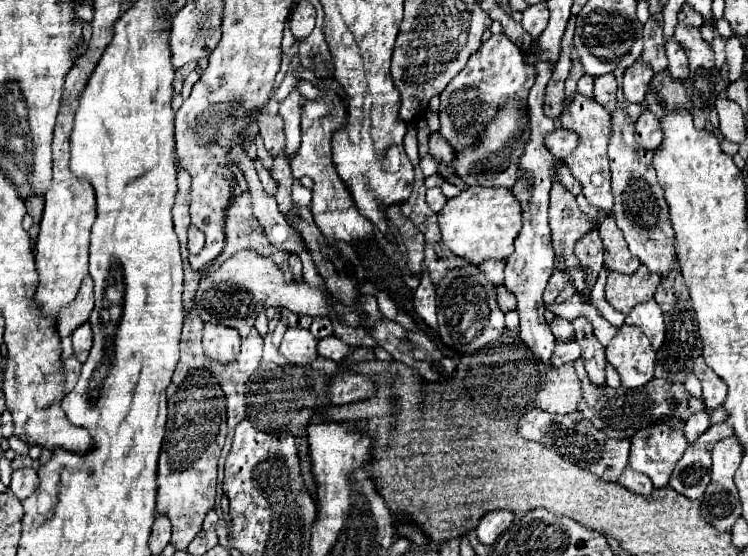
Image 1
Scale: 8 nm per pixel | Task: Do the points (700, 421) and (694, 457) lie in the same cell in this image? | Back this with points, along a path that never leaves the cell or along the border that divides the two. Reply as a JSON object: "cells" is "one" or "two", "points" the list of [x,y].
{"cells":"two","points":[[690,444],[697,441],[697,439],[703,433],[705,433],[705,431],[707,431],[707,429],[709,429],[709,427],[711,427],[712,424]]}

